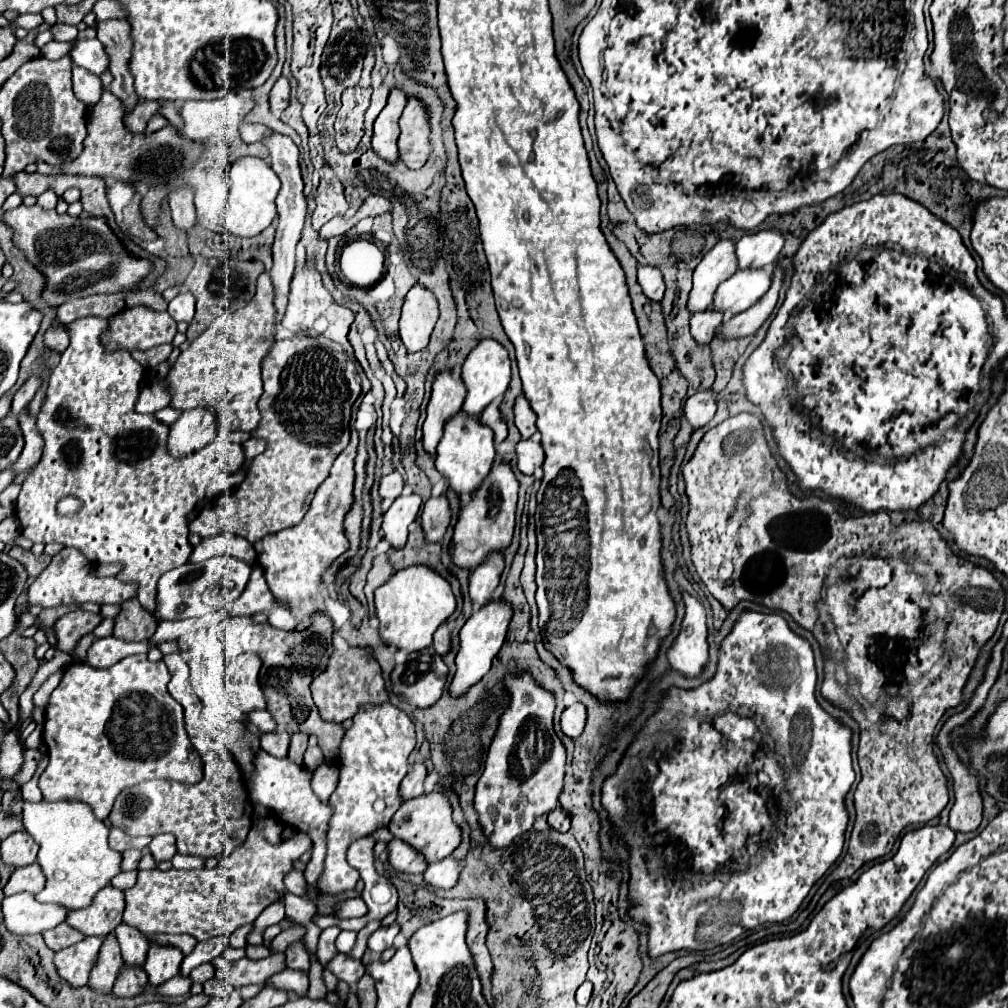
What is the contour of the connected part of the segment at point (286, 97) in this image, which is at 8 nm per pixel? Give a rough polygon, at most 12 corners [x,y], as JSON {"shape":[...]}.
{"shape":[[280,77],[270,93],[272,113],[290,105],[290,81]]}

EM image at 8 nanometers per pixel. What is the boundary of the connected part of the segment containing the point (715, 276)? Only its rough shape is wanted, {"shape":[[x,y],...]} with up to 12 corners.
{"shape":[[720,239],[698,263],[690,313],[712,307],[736,273],[736,245]]}

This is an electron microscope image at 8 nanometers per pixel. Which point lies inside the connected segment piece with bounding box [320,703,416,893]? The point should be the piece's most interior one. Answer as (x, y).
(374, 759)

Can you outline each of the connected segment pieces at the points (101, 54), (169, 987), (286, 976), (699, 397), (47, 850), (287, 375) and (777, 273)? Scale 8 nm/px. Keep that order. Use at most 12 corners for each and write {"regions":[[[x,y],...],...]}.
{"regions":[[[98,39],[76,41],[76,65],[102,75],[110,63]],[[174,977],[156,991],[162,995],[188,995],[192,979]],[[280,971],[272,977],[298,997],[308,991],[308,975],[302,971]],[[712,389],[698,391],[684,403],[684,417],[694,429],[716,413]],[[80,801],[24,803],[42,903],[88,907],[122,873]],[[276,341],[268,447],[190,523],[256,543],[298,525],[350,441],[348,345]],[[774,261],[768,293],[756,305],[722,323],[726,339],[754,335],[778,301],[784,271]]]}

